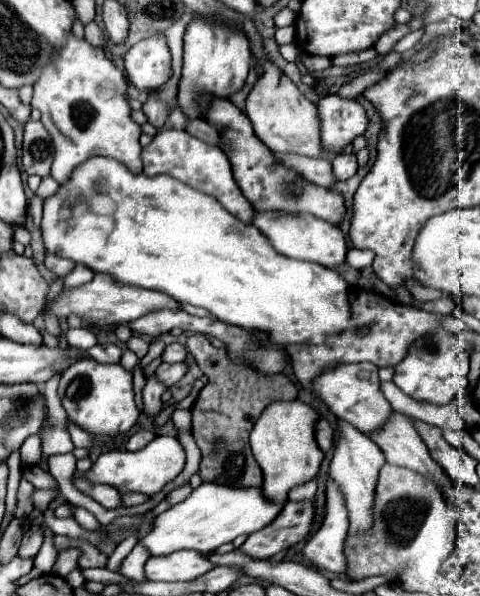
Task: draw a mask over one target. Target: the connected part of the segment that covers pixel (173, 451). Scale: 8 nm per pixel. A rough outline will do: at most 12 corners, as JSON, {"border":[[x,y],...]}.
{"border":[[157,435],[141,451],[103,453],[83,475],[119,493],[159,493],[185,467]]}

